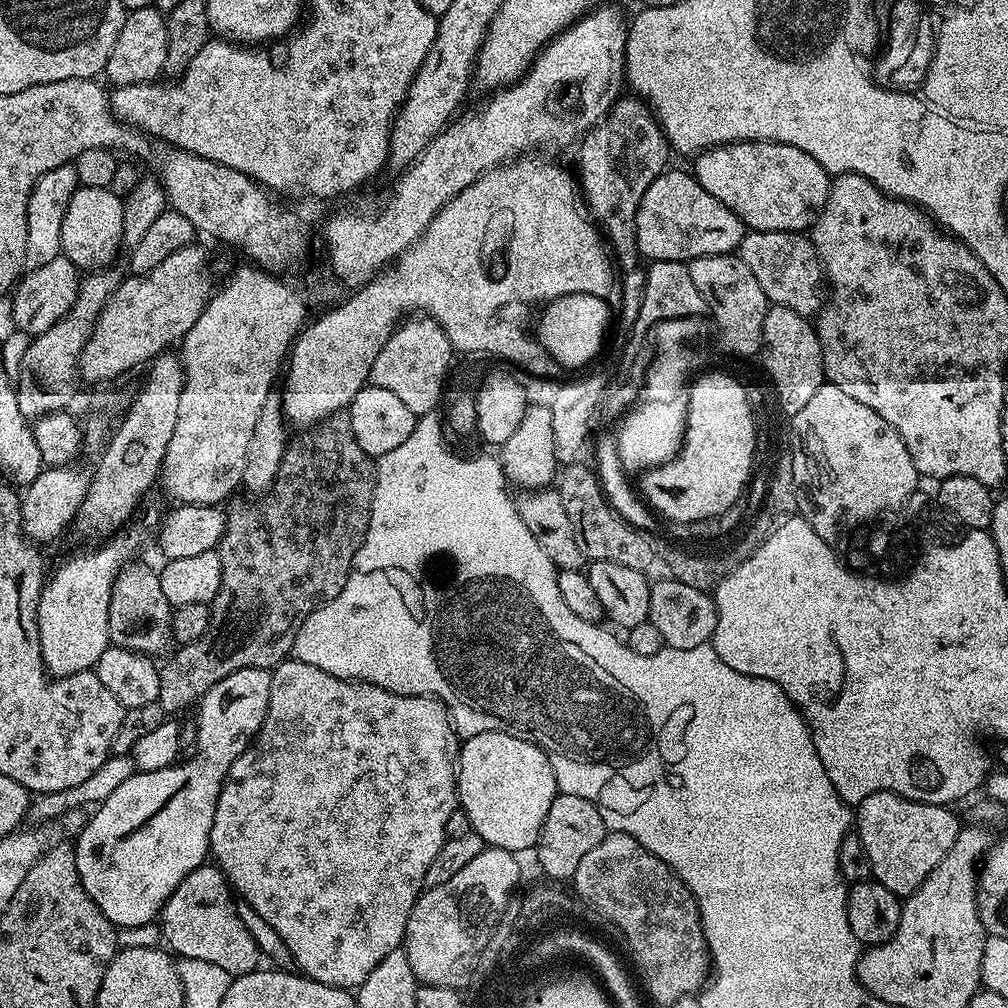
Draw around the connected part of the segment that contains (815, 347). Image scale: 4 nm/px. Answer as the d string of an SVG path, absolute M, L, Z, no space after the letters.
M769 307L766 322L762 322L762 344L758 353L759 359L764 359L764 368L768 371L767 379L774 389L776 403L785 417L791 418L818 394L818 390L826 383L823 370L822 346L819 344L819 334L813 321L807 316L800 316L789 308Z

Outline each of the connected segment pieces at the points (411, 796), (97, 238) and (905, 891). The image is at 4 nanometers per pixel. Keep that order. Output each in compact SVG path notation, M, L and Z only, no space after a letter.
M289 658L283 660L277 668L271 669L272 681L270 682L270 702L266 710L266 718L262 722L255 740L248 745L248 749L237 758L230 766L228 777L224 779L224 785L220 791L220 797L214 810L214 822L210 830L210 852L214 857L215 863L221 872L224 873L229 885L235 890L239 899L245 900L278 932L282 942L286 944L287 949L292 955L292 963L303 975L310 980L317 980L323 984L330 985L331 988L347 988L355 990L360 987L360 983L390 954L390 950L401 947L406 934L406 922L410 918L410 910L414 910L414 902L420 897L420 893L425 891L424 879L426 870L430 870L430 862L438 858L438 850L442 850L444 841L448 839L446 834L446 822L450 814L458 806L458 797L456 795L456 769L458 767L458 737L453 725L451 716L443 702L434 696L403 696L388 692L384 688L379 688L373 684L367 684L365 680L343 680L334 674L326 674L326 670L318 670L318 666L310 666L306 662Z
M77 187L76 193L70 198L70 206L66 206L66 218L62 218L62 242L60 251L74 262L81 270L99 270L107 268L119 252L124 242L124 201L112 193L111 188Z
M875 792L854 808L854 832L860 835L860 844L864 847L863 859L870 862L872 876L886 890L895 896L906 898L911 892L916 892L926 882L926 878L950 854L950 846L958 838L962 827L962 820L952 813L951 807L943 804L923 804L917 800L907 800L893 792Z

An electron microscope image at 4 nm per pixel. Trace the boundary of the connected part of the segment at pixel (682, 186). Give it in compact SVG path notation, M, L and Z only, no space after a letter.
M665 170L642 194L636 215L638 250L645 261L683 260L703 256L726 256L739 249L745 234L744 223L714 194L706 194L695 175Z

